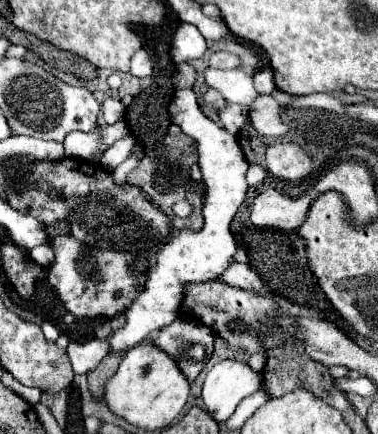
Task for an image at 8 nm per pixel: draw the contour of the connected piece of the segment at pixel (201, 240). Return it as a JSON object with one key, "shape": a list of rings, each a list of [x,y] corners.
{"shape":[[[179,89],[175,101],[169,107],[173,123],[177,123],[183,133],[193,137],[199,147],[199,165],[203,173],[203,183],[207,187],[207,197],[203,201],[205,225],[199,231],[183,228],[169,233],[169,239],[155,251],[155,263],[145,271],[145,283],[139,297],[125,311],[125,325],[117,329],[109,339],[109,353],[123,353],[145,337],[165,329],[173,319],[179,317],[179,305],[183,299],[183,289],[189,283],[203,283],[221,279],[223,271],[233,263],[237,253],[237,243],[229,231],[231,219],[247,193],[245,171],[249,167],[239,139],[225,129],[217,127],[197,105],[197,95],[193,89]]]}

